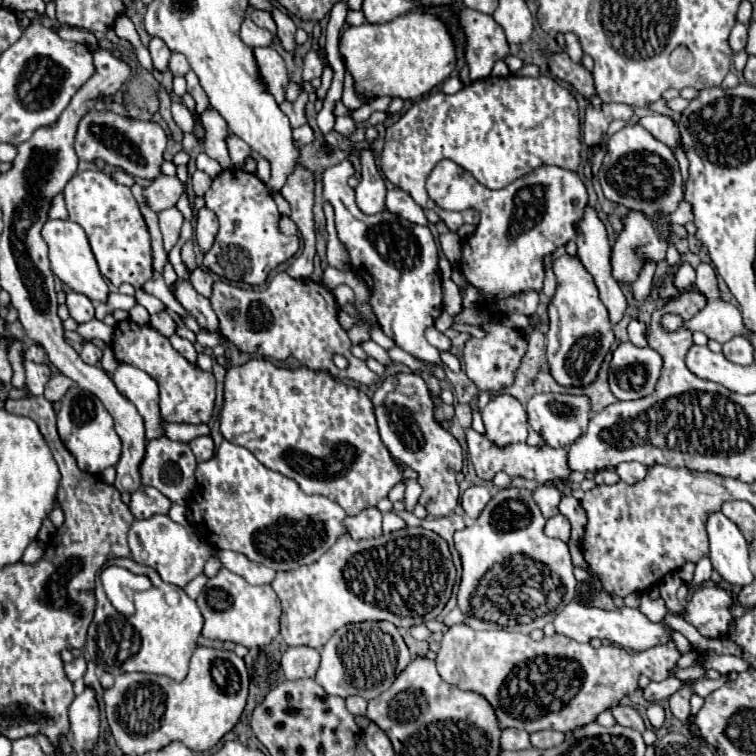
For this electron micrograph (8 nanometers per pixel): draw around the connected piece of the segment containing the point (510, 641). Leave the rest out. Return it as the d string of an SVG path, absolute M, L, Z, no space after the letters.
M454 625L442 637L436 667L444 681L484 695L494 707L502 729L512 727L534 733L552 727L568 733L592 723L598 713L632 695L640 675L652 681L672 677L680 657L682 653L670 641L640 653L628 653L616 645L596 649L590 643L578 643L558 633L534 641L530 635L516 631L476 631L468 625Z

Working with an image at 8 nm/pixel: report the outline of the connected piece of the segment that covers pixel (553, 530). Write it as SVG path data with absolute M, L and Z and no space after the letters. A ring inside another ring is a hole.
M564 515L550 517L548 523L546 523L546 535L548 535L548 537L562 539L562 541L568 541L568 539L570 539L570 525L568 525L568 519L566 519Z

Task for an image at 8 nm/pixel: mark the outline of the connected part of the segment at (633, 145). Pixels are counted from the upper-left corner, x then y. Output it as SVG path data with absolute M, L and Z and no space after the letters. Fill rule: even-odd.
M626 125L608 139L606 155L602 161L602 169L598 171L598 179L606 199L620 203L628 209L638 209L646 215L654 215L658 211L670 215L672 211L676 211L684 195L682 175L674 153L664 143L656 141L642 125ZM618 177L624 177L626 181L624 189L618 183Z

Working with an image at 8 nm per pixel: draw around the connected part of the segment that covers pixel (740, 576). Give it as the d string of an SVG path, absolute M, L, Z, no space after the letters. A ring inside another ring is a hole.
M712 513L706 521L706 533L710 539L710 561L714 569L730 585L750 585L754 575L750 571L748 543L734 521L724 513Z

